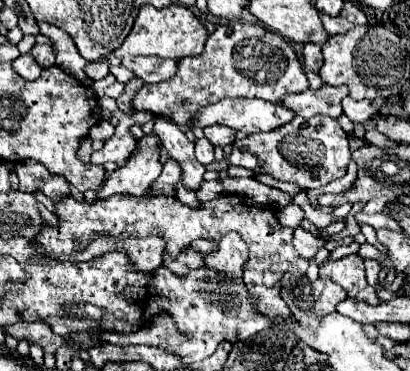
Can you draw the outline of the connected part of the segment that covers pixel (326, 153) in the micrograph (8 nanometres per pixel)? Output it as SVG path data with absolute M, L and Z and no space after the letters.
M295 117L279 129L247 135L245 139L235 139L233 151L229 155L231 165L239 165L255 173L267 173L277 181L299 183L305 189L317 189L327 185L329 181L343 177L347 173L349 159L351 149L347 133L331 117Z

